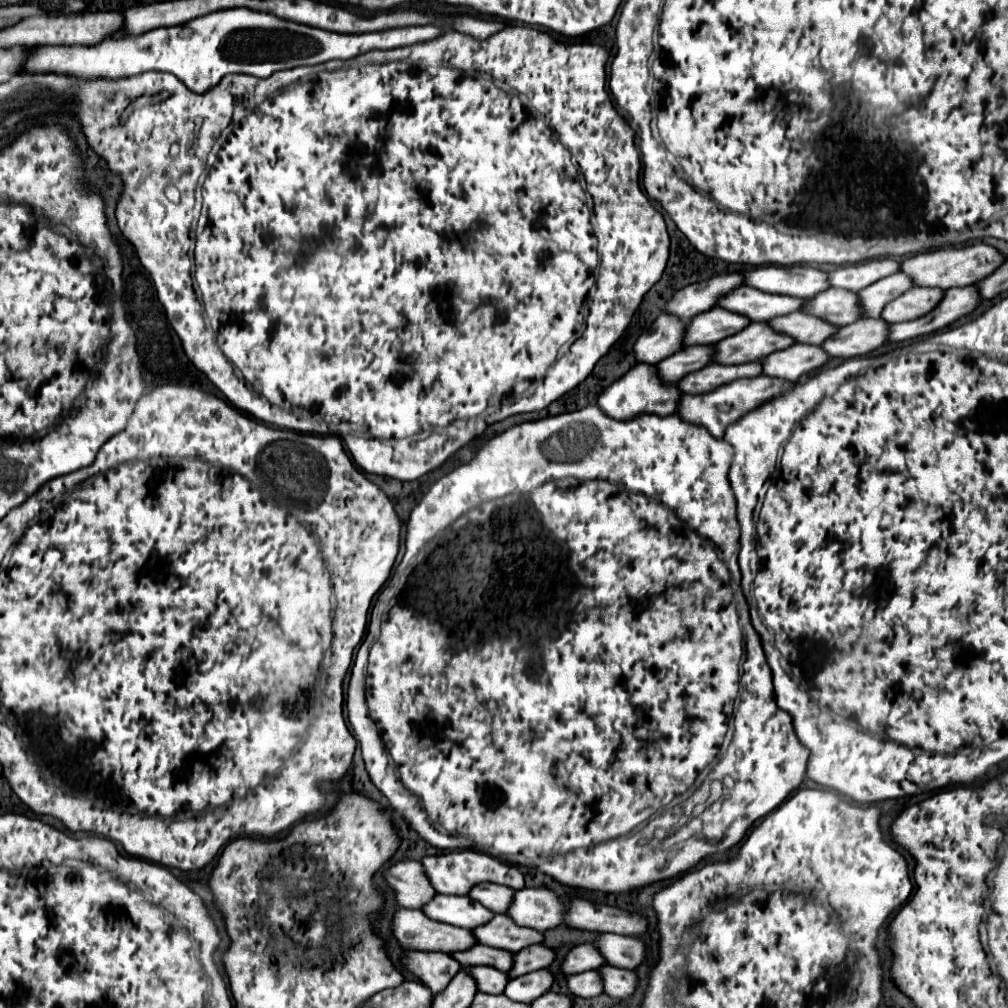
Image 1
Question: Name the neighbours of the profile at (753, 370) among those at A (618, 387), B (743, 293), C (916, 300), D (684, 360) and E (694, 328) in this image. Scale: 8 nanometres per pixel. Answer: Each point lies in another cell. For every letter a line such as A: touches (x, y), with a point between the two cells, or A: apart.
A: touches (679, 388)
B: apart
C: apart
D: touches (694, 371)
E: apart

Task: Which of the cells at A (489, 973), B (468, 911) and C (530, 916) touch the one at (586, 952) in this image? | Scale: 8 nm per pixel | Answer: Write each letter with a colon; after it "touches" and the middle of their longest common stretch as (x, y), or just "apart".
A: apart
B: apart
C: apart

